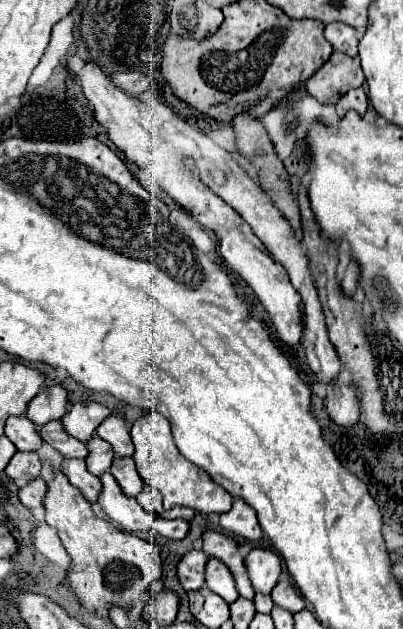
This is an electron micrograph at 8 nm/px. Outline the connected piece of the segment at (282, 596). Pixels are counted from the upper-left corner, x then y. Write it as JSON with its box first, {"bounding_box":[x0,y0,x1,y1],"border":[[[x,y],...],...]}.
{"bounding_box":[272,579,304,613],"border":[[[282,579],[274,589],[272,589],[272,599],[276,605],[288,609],[290,613],[298,613],[304,609],[304,599],[302,595],[298,593],[298,589],[288,581],[288,579]]]}

